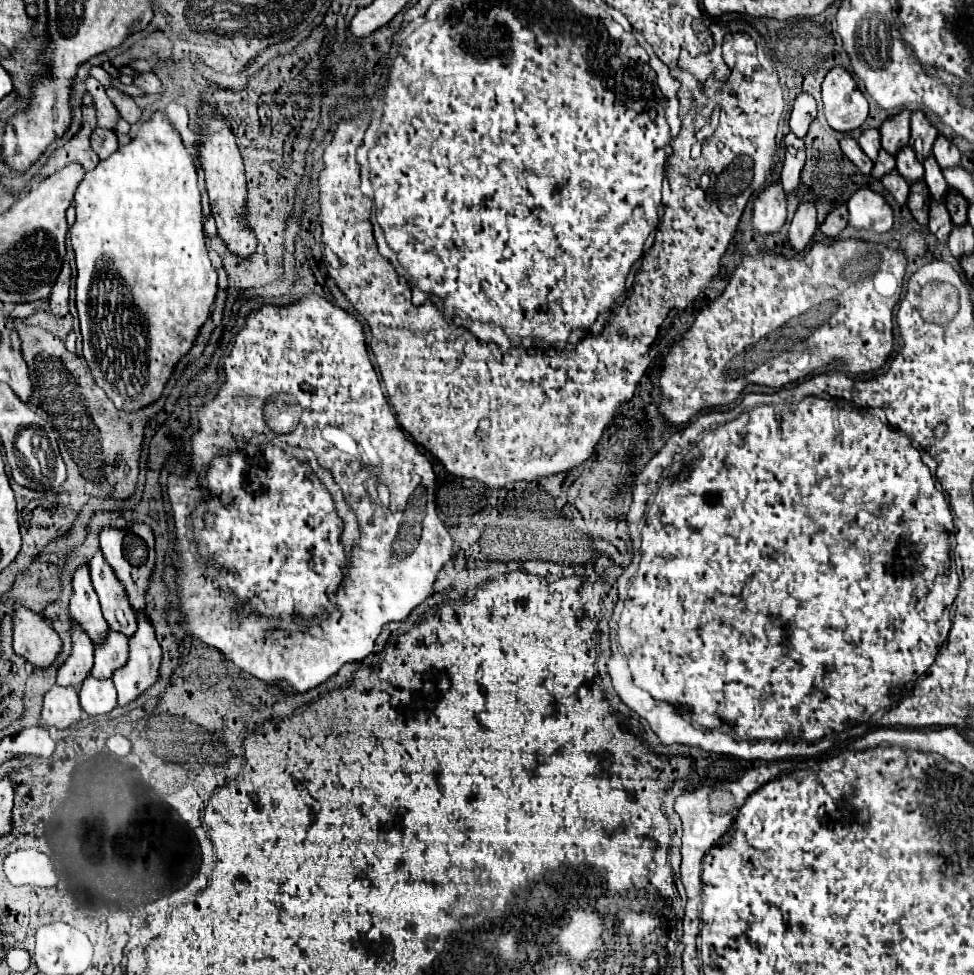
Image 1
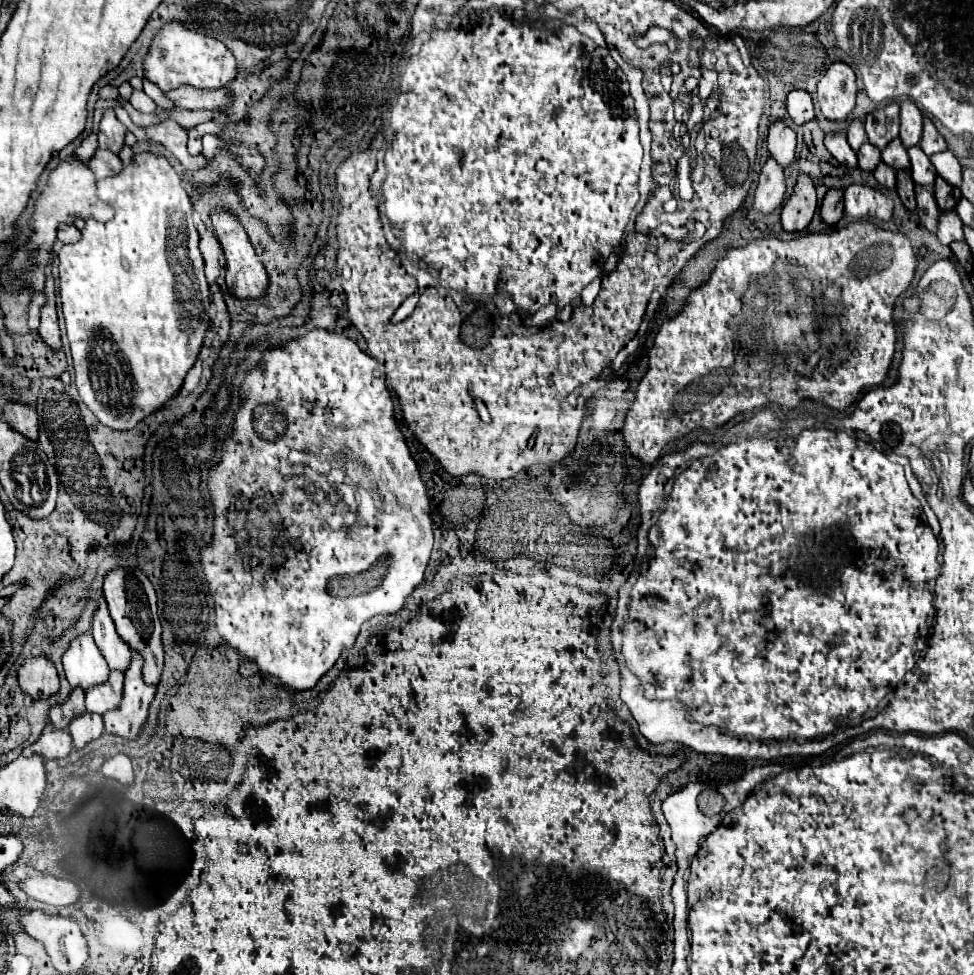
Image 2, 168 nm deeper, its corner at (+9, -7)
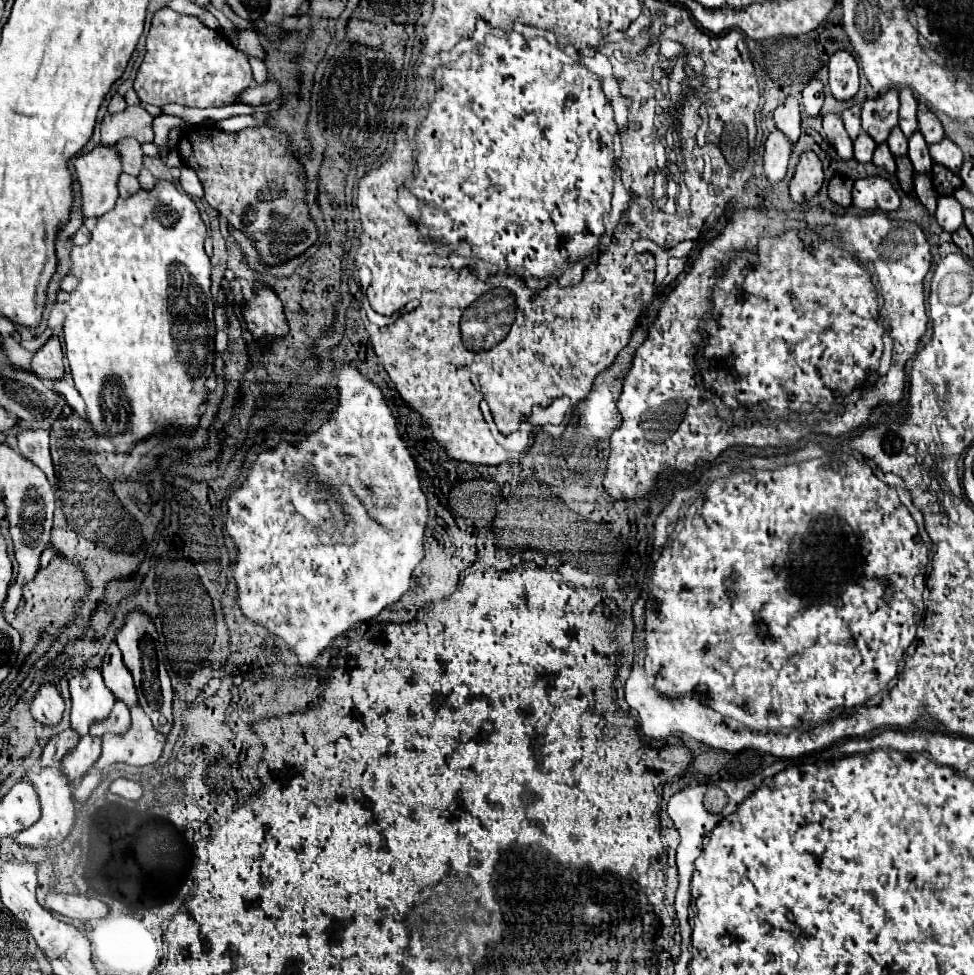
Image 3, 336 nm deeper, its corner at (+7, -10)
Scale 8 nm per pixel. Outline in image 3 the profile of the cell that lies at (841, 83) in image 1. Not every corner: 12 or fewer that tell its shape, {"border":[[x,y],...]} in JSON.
{"border":[[853,54],[829,58],[829,86],[839,102],[857,94],[859,72]]}

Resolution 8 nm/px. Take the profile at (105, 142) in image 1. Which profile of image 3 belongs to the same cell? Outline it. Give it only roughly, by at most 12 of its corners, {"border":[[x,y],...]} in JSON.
{"border":[[121,174],[119,196],[129,198],[139,192],[135,176]]}

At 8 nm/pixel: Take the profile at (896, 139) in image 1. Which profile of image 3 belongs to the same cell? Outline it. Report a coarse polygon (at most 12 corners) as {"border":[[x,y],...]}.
{"border":[[899,92],[865,100],[861,126],[885,142],[897,126]]}

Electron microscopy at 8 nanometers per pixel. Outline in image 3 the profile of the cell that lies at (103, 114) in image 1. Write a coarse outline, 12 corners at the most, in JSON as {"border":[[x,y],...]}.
{"border":[[135,138],[121,140],[123,172],[139,176],[143,150]]}

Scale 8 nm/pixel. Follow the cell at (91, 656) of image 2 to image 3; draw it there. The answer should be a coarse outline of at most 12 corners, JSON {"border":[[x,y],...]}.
{"border":[[101,670],[69,682],[71,730],[85,736],[111,714],[115,698]]}

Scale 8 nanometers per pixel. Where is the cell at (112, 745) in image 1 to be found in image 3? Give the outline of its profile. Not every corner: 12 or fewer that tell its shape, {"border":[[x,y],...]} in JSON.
{"border":[[117,778],[111,792],[125,800],[139,800],[141,786],[127,778]]}

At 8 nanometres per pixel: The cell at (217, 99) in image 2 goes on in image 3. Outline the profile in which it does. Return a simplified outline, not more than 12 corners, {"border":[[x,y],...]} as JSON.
{"border":[[269,80],[261,86],[251,86],[239,102],[269,104],[281,92],[279,82]]}

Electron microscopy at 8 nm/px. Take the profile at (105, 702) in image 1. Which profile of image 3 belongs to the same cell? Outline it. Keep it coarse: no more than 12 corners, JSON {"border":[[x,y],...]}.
{"border":[[87,734],[61,772],[75,782],[89,772],[101,754],[101,740]]}

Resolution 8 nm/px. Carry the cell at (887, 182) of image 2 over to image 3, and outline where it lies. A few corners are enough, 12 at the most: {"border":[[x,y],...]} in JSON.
{"border":[[887,144],[875,148],[873,164],[895,174],[895,158]]}

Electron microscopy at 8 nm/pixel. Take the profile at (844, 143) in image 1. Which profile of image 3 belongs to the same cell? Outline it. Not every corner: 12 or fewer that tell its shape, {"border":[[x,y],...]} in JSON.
{"border":[[823,114],[823,130],[843,160],[853,158],[853,142],[841,116]]}

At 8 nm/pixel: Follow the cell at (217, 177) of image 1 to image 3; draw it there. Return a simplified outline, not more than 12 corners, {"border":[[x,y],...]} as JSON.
{"border":[[267,286],[243,306],[255,342],[289,332],[281,300]]}

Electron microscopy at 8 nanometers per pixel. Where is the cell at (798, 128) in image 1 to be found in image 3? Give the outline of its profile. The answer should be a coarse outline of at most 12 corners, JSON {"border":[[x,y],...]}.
{"border":[[811,80],[803,90],[809,116],[819,116],[823,82]]}

